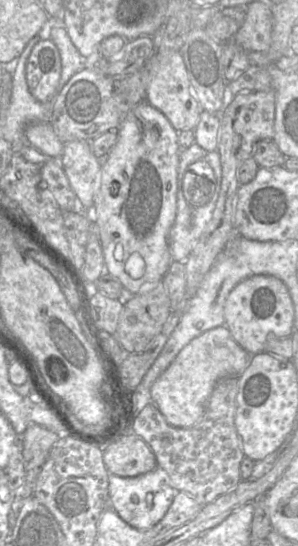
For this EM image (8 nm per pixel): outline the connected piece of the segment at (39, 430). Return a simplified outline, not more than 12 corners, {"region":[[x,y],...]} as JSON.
{"region":[[32,423],[21,436],[27,471],[40,471],[59,435]]}

